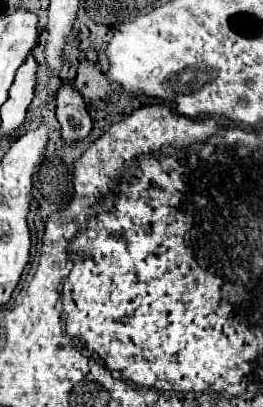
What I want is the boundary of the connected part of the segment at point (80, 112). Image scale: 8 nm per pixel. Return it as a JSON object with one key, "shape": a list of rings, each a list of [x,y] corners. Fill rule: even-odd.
{"shape":[[[63,83],[57,89],[57,119],[67,143],[83,139],[91,131],[91,117],[85,99],[71,83]]]}

